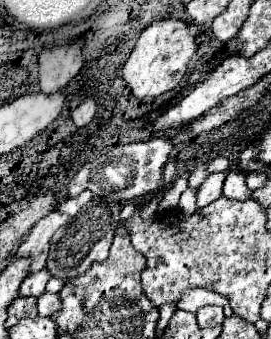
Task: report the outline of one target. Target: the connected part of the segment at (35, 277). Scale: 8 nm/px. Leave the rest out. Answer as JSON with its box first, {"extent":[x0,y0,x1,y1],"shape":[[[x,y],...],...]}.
{"extent":[20,269,50,297],"shape":[[[46,269],[28,275],[28,277],[22,281],[20,295],[22,295],[22,297],[40,297],[40,295],[44,293],[44,287],[46,287],[48,279],[50,279],[50,273],[48,273]]]}

